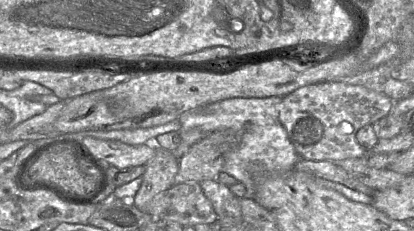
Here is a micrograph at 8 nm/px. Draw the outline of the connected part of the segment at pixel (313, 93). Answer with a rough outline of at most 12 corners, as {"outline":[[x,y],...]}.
{"outline":[[325,81],[282,98],[299,159],[366,157],[356,140],[395,102]]}

